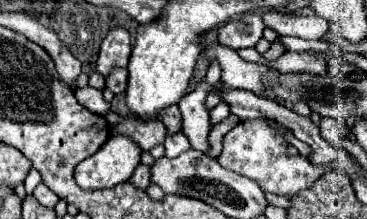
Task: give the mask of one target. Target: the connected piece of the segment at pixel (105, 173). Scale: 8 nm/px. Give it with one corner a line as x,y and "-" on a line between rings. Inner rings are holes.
112,134
106,144
78,164
78,180
128,180
140,164
142,148
124,134

